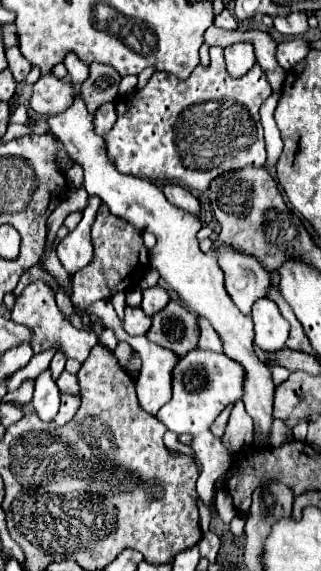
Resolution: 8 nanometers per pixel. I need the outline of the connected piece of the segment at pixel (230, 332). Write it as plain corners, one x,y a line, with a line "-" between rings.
78,89
74,93
72,105
64,113
48,117
46,123
52,129
52,133
62,141
70,159
84,167
84,187
88,189
88,195
98,195
110,207
112,213
136,225
140,231
150,231
156,235
158,247
150,251
152,267
156,267
160,271
160,277
180,295
182,303
186,303
196,315
206,317
212,323
212,327
224,341
224,353
244,367
246,383
242,401
246,405
248,415
254,419
254,431
260,435
260,439
254,441
254,447
268,447
270,445
268,437
274,421
272,417
274,383
268,367
262,361
258,361
254,353
252,319
240,313
236,305
230,301
228,291
224,289
224,271
220,269
216,255
202,253
198,247
196,233
202,229
202,221
196,215
190,215
172,205
152,181
134,175
122,175
120,171
116,171
114,163
108,159
102,137
98,137
94,131
94,115
88,113

